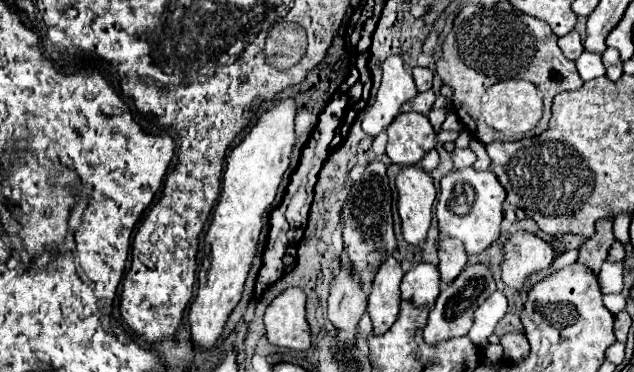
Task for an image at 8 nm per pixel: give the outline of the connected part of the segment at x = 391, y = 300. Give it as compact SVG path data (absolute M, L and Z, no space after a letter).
M394 256L382 264L372 282L372 292L368 298L368 312L376 334L384 334L398 318L400 310L400 280L404 270Z

